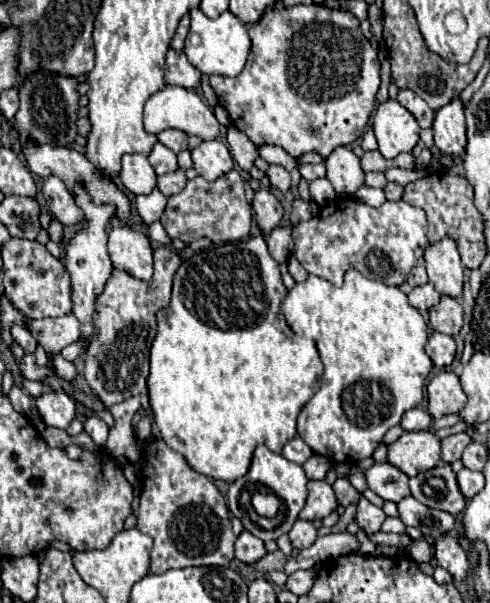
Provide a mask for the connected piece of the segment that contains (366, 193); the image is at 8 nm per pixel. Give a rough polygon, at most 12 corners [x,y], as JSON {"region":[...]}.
{"region":[[361,186],[355,194],[369,206],[381,206],[387,198],[381,188]]}

